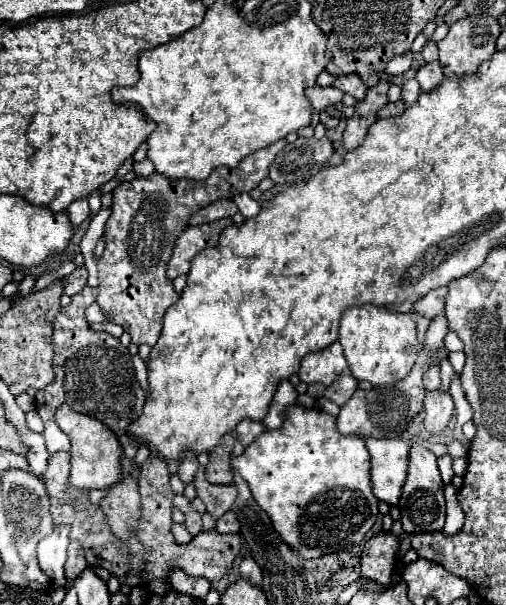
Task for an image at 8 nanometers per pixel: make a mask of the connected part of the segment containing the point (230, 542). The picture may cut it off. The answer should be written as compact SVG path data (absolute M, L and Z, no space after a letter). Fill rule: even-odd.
M60 451L49 458L45 472L45 486L51 498L51 516L53 524L69 524L69 540L77 540L85 548L89 568L105 568L121 584L147 586L153 580L169 580L175 570L183 570L193 578L207 578L215 586L227 570L231 570L239 550L239 534L219 534L217 530L202 531L194 536L189 544L177 544L171 534L171 498L175 496L169 490L169 470L163 458L149 456L139 472L139 494L143 500L143 518L139 530L129 540L119 540L109 532L109 524L99 506L91 504L89 490L81 490L69 484L67 474L70 466L69 452Z

